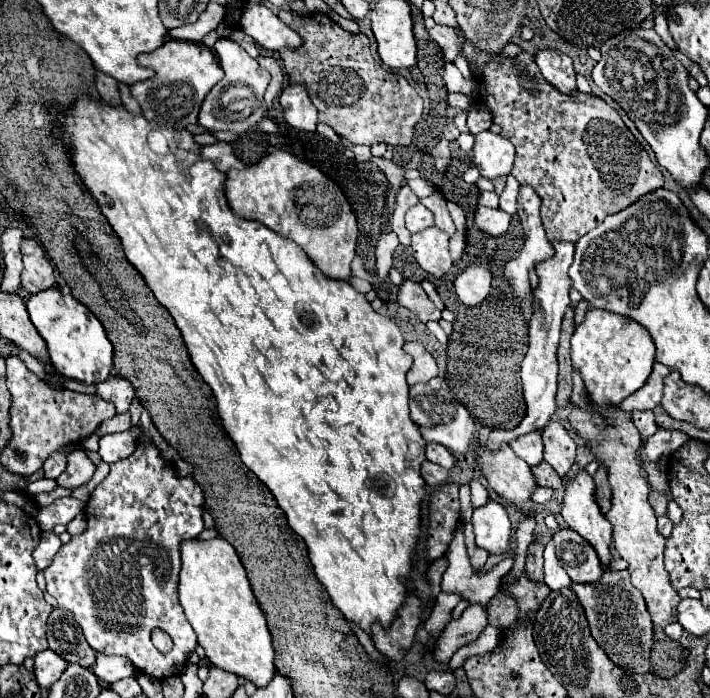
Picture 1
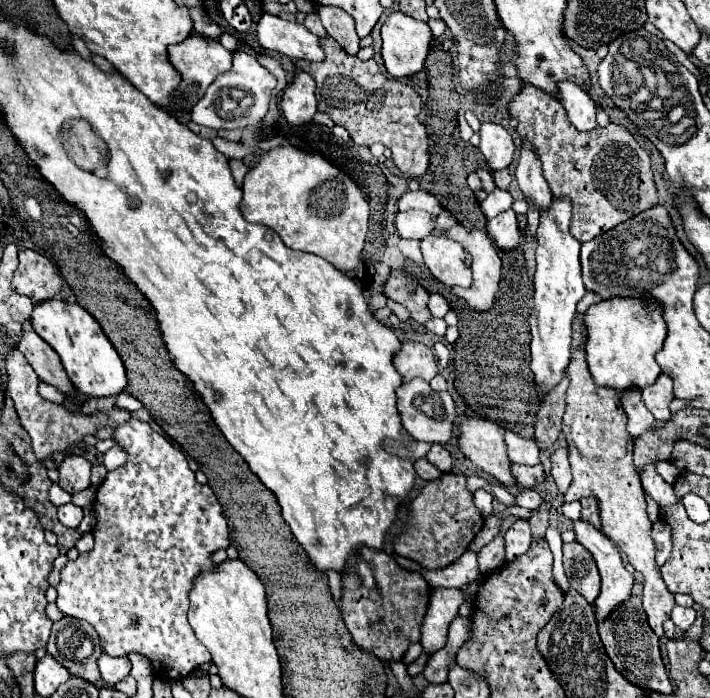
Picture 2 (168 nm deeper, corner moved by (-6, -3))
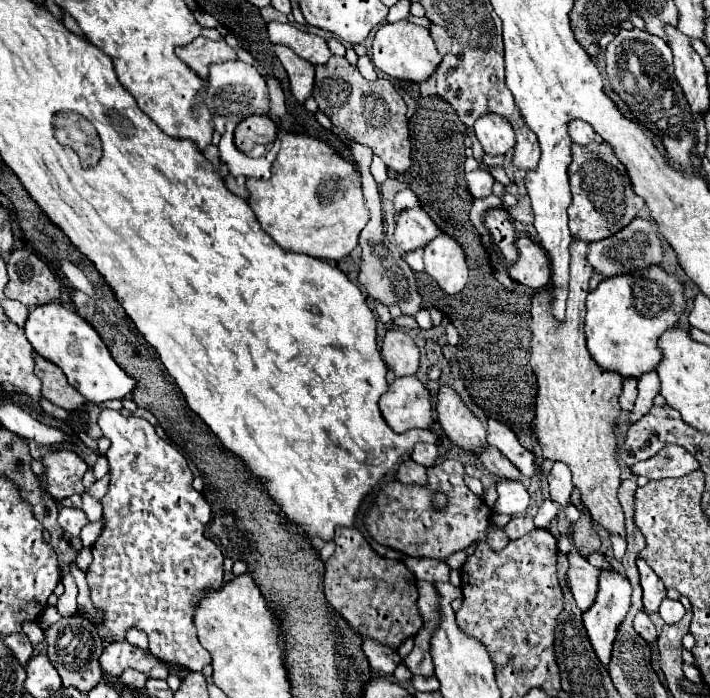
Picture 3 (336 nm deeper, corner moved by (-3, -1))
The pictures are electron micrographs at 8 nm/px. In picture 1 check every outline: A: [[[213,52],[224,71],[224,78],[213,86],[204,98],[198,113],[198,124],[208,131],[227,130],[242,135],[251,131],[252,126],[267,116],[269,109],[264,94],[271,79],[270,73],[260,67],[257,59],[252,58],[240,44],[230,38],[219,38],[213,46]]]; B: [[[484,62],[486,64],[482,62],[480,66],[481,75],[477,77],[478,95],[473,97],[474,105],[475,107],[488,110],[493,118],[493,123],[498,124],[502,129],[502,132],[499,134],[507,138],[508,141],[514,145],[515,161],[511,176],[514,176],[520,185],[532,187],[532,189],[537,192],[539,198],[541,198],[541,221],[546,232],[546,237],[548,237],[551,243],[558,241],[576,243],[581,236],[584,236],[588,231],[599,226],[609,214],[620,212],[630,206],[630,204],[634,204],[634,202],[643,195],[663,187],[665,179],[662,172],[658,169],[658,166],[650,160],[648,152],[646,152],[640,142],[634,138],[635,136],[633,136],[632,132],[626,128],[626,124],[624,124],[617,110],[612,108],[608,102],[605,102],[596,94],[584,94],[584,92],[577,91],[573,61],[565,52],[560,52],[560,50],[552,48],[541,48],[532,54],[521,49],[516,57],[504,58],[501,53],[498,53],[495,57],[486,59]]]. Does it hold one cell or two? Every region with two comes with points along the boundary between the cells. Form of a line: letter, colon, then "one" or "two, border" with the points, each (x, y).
A: one
B: two, border (534, 54), (535, 64), (549, 83), (564, 94), (576, 91)

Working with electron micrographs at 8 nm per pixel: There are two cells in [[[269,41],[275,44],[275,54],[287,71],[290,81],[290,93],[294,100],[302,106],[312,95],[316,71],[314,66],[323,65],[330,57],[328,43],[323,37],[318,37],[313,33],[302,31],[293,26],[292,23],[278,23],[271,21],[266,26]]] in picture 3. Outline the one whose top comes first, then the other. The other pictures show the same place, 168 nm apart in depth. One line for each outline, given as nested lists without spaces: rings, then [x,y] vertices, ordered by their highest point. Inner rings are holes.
[[[271,21],[266,26],[266,32],[275,46],[288,47],[314,66],[325,64],[330,57],[328,43],[323,37],[297,29],[292,23]]]
[[[276,45],[275,54],[287,71],[290,93],[294,100],[302,106],[312,95],[316,75],[314,65],[285,46]]]

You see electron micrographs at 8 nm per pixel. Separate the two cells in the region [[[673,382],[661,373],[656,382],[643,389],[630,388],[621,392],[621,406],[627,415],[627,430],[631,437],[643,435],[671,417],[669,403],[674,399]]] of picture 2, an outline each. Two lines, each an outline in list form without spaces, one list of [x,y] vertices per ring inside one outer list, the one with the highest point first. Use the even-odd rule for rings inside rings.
[[[661,373],[656,382],[641,389],[641,397],[650,413],[652,413],[656,425],[666,423],[671,417],[669,403],[674,399],[673,382],[668,375]]]
[[[639,388],[621,392],[621,406],[627,415],[627,430],[631,437],[638,438],[639,435],[656,427],[654,417],[647,409]]]

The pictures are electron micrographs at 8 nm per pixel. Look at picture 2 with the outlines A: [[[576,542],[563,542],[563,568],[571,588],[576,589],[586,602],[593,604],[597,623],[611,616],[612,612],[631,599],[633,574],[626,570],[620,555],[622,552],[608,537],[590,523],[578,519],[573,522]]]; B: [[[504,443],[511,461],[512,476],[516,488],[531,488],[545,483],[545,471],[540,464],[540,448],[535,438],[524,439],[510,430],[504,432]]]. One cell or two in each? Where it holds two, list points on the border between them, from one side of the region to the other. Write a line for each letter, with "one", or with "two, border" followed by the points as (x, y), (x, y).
A: two, border (576, 542), (579, 542), (589, 552), (600, 576), (599, 592), (593, 603)
B: two, border (511, 463), (525, 464), (539, 464)

